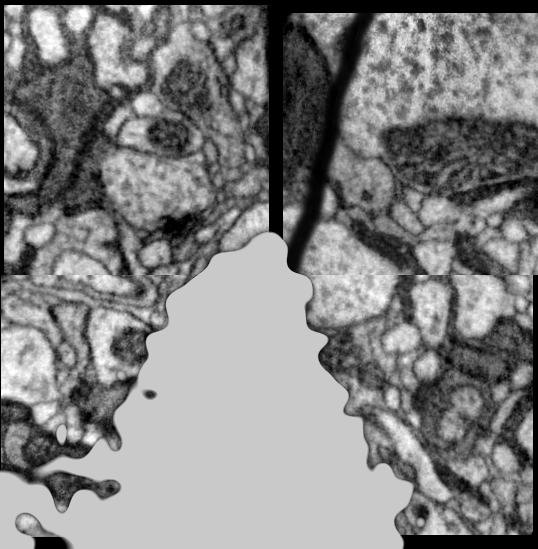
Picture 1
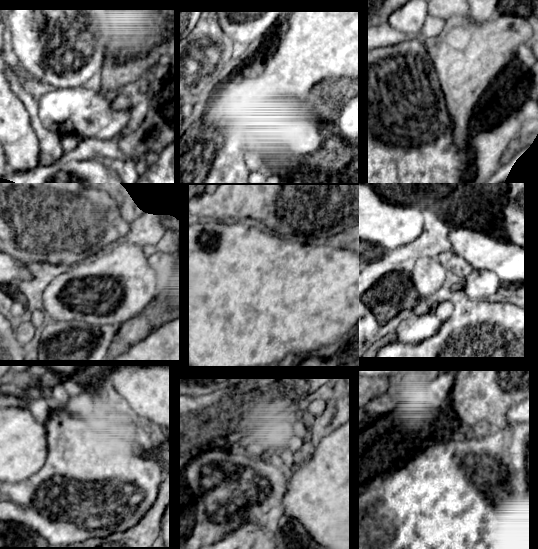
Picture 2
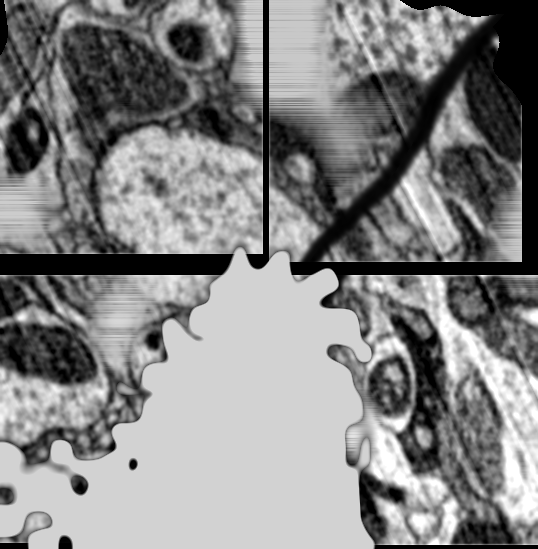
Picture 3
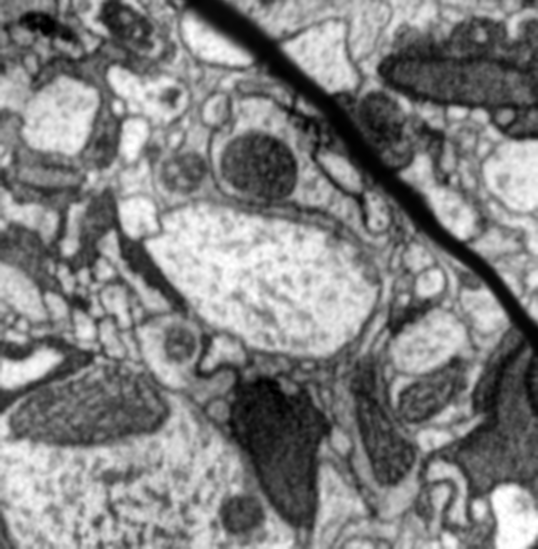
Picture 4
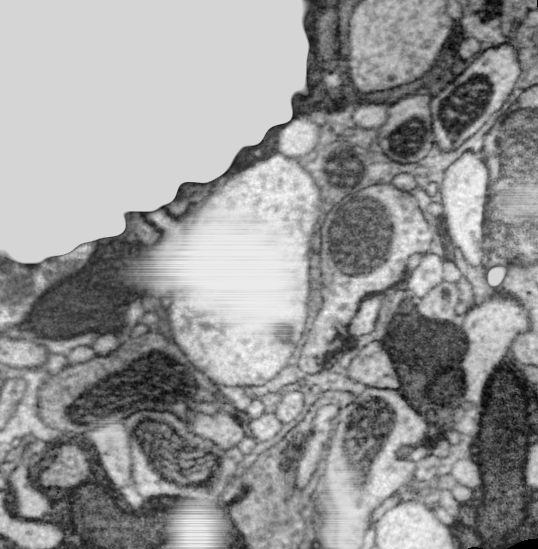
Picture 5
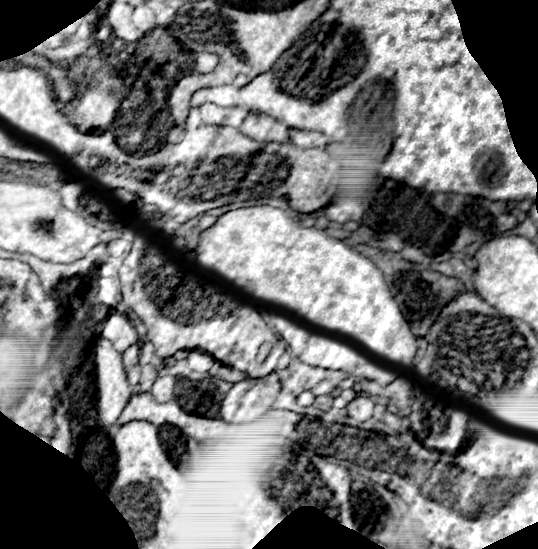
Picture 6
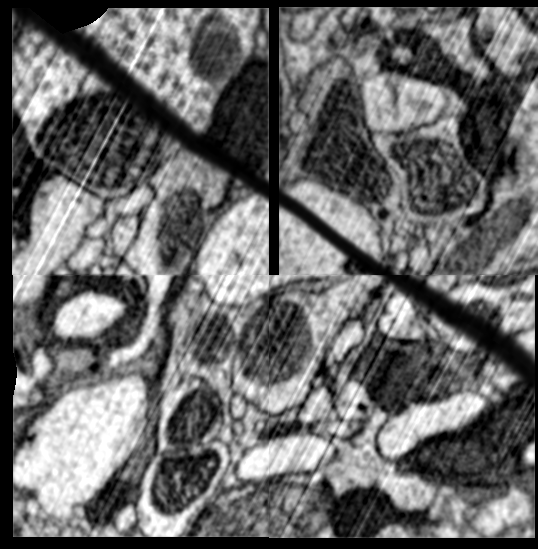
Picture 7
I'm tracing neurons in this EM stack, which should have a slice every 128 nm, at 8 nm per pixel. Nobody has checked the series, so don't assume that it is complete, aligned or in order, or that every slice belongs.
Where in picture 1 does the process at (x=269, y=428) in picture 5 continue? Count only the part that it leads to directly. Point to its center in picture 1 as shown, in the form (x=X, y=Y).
(x=156, y=254)

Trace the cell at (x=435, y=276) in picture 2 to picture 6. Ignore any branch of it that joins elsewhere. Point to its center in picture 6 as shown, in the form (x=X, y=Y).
(x=162, y=390)

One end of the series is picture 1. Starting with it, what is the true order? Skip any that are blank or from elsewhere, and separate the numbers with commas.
1, 4, 5, 7, 2, 6, 3

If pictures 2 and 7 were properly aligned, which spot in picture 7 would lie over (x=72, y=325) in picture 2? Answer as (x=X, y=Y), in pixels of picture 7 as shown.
(x=196, y=437)

